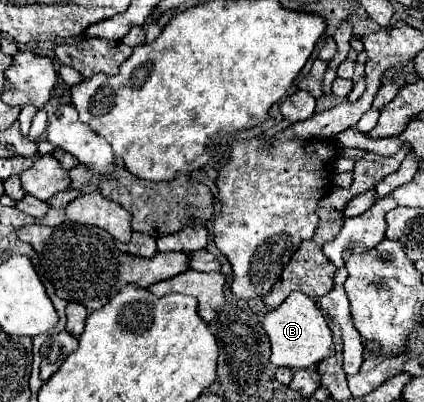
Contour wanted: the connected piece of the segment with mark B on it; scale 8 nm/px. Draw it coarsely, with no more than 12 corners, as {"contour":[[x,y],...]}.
{"contour":[[292,292],[262,316],[274,366],[300,370],[334,354],[316,302]]}

